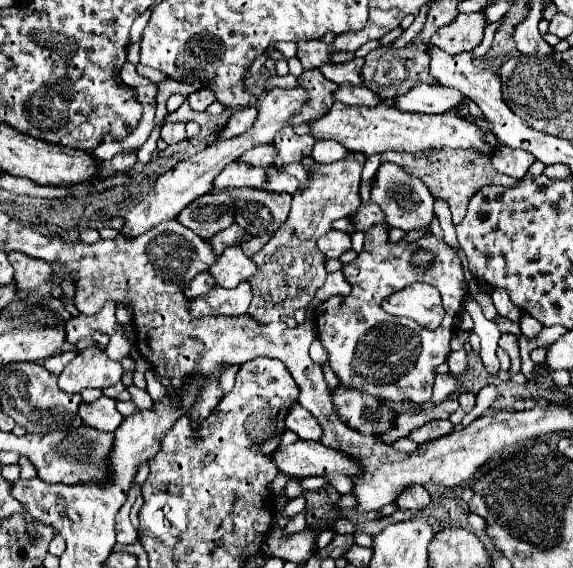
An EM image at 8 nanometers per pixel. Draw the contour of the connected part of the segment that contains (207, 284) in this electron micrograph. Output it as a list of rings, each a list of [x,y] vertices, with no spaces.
[[[202,272],[202,274],[198,274],[198,276],[194,278],[194,282],[190,282],[190,284],[186,286],[184,294],[186,294],[188,298],[198,298],[198,296],[202,296],[202,294],[208,294],[214,286],[216,286],[216,284],[214,284],[214,278],[212,278],[210,274]]]

